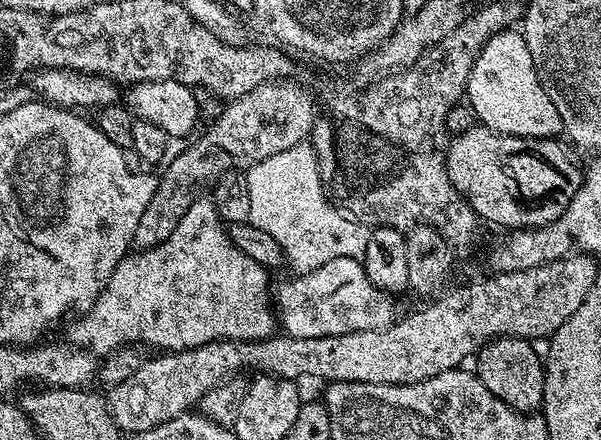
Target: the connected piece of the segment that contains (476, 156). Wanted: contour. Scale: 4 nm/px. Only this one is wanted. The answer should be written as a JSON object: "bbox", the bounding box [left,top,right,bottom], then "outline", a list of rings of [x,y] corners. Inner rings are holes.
{"bbox":[446,124,582,231],"outline":[[[477,124],[466,132],[455,135],[448,143],[446,168],[454,188],[470,204],[477,219],[493,222],[496,226],[505,226],[505,231],[533,230],[536,226],[545,226],[562,212],[574,200],[582,181],[582,166],[576,163],[577,151],[567,141],[554,138],[519,138],[509,134],[498,134],[487,126]]]}

